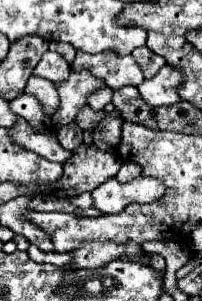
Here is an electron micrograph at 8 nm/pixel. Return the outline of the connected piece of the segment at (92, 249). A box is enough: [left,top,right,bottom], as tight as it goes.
[69,242,141,268]

